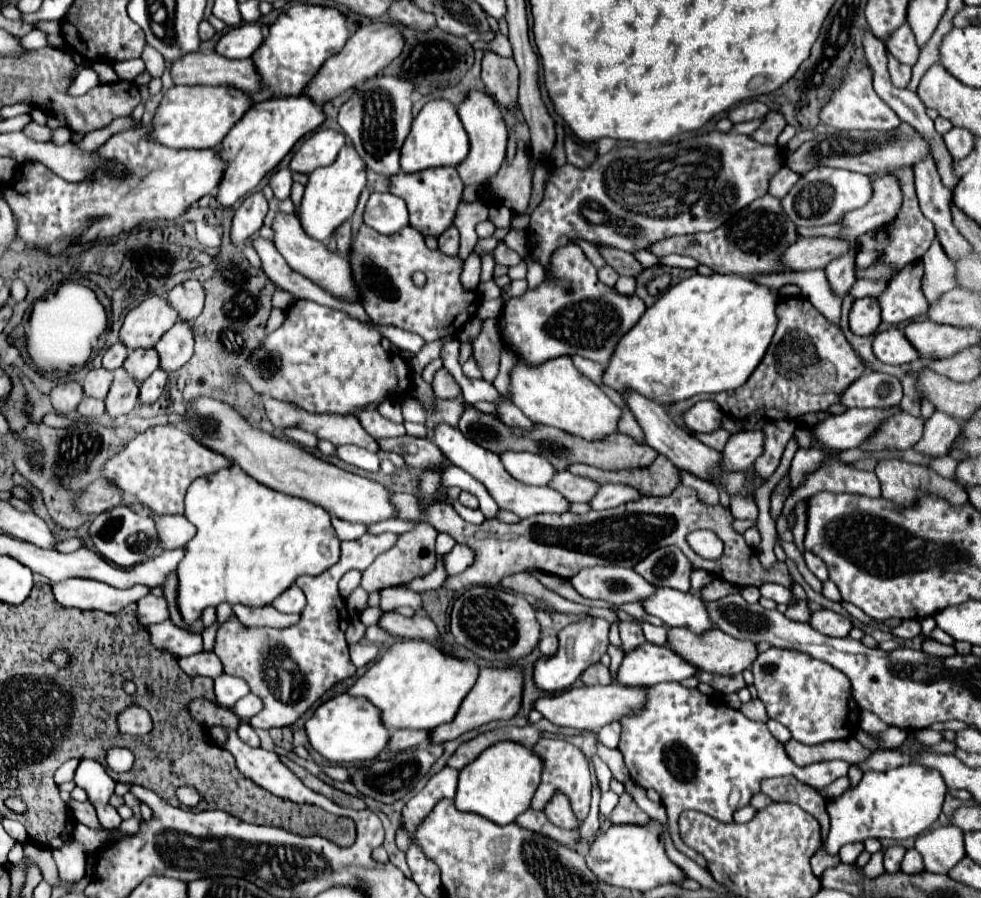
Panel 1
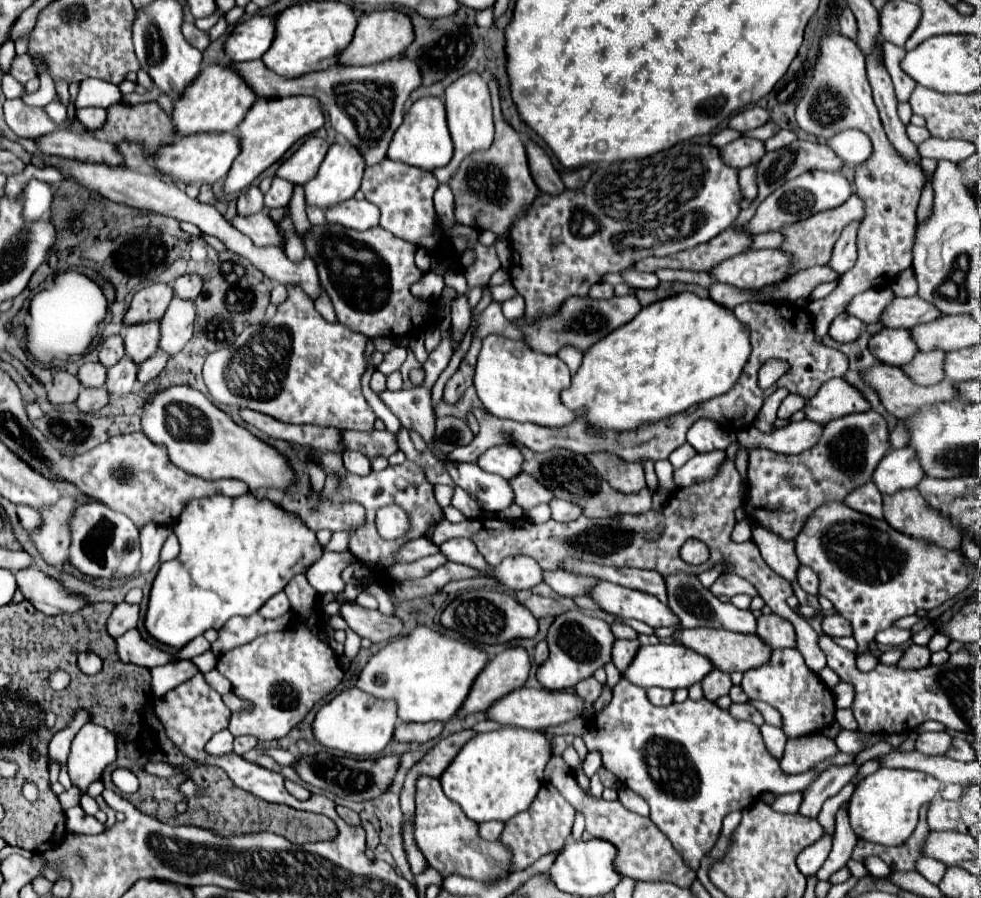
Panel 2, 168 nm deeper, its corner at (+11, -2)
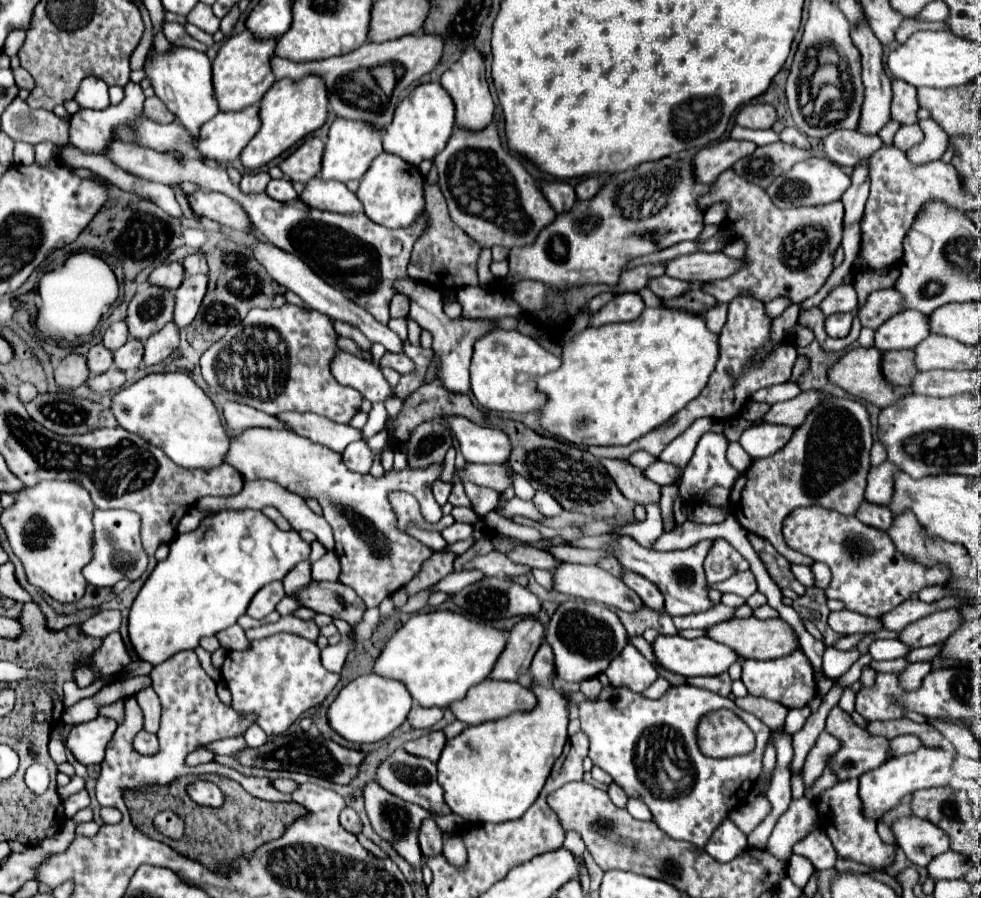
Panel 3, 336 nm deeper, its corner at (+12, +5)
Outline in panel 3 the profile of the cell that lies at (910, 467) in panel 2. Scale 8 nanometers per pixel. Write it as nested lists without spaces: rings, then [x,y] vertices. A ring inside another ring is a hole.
[[[884,462],[868,474],[868,486],[864,494],[866,502],[888,506],[888,500],[892,498],[892,472],[898,472],[898,468],[892,466],[892,462]]]

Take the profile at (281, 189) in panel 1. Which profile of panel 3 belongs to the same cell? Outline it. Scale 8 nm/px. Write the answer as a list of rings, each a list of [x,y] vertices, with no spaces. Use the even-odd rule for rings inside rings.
[[[280,178],[280,180],[270,180],[270,184],[266,186],[266,194],[278,202],[290,202],[294,200],[298,194],[296,190],[292,188],[292,184],[286,180],[286,178]]]

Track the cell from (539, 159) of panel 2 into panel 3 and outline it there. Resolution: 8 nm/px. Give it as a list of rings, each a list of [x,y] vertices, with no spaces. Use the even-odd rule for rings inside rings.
[[[544,182],[542,184],[542,194],[546,196],[546,200],[552,204],[552,208],[560,214],[560,212],[570,212],[572,206],[576,204],[576,194],[574,188],[566,182]]]

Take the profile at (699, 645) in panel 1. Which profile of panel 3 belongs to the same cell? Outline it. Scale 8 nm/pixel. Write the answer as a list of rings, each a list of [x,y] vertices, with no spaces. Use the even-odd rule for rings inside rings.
[[[754,616],[750,618],[734,618],[716,624],[714,628],[708,630],[708,636],[716,642],[722,642],[730,648],[734,648],[742,660],[746,658],[756,658],[756,660],[768,660],[768,658],[782,658],[792,654],[794,650],[800,650],[800,642],[796,632],[782,620],[782,618],[768,618],[768,620],[758,620]]]

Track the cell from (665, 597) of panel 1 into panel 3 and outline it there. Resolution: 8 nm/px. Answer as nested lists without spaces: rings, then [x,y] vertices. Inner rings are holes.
[[[558,564],[552,570],[552,578],[554,590],[574,598],[602,602],[624,612],[634,612],[644,606],[642,600],[620,578],[592,564]]]

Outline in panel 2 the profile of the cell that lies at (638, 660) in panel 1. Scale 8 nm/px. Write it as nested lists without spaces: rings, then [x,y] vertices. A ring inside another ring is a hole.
[[[649,645],[649,647],[639,647],[635,659],[631,661],[631,665],[625,669],[623,679],[627,679],[633,685],[639,687],[667,687],[667,689],[679,689],[679,687],[691,687],[693,683],[701,681],[709,671],[713,669],[713,665],[709,663],[709,659],[705,659],[703,655],[685,649],[681,645]]]

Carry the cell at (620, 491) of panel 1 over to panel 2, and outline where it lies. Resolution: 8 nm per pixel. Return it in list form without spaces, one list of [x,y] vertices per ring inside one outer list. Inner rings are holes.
[[[553,499],[553,503],[549,503],[549,507],[553,513],[553,519],[557,519],[557,521],[573,521],[573,519],[581,517],[581,513],[583,513],[583,509],[579,505],[563,501],[563,499]]]

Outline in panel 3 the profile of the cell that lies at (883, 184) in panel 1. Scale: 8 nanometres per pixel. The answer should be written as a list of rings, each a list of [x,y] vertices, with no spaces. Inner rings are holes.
[[[726,170],[716,178],[710,192],[700,196],[700,210],[708,210],[714,204],[728,204],[724,228],[732,230],[736,238],[744,240],[744,266],[724,280],[712,280],[702,284],[704,294],[714,296],[718,302],[728,304],[736,296],[752,296],[760,302],[770,302],[778,296],[788,298],[792,304],[800,304],[814,296],[834,266],[834,252],[842,242],[842,202],[812,208],[780,210],[768,200],[764,188],[744,182],[732,170]]]

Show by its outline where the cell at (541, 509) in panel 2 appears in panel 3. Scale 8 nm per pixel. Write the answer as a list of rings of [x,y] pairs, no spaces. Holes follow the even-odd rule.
[[[506,463],[506,465],[508,473],[513,480],[513,487],[514,490],[516,490],[516,496],[522,498],[522,500],[532,500],[532,492],[534,492],[534,488],[532,488],[532,486],[530,486],[520,474],[516,474],[508,463]]]

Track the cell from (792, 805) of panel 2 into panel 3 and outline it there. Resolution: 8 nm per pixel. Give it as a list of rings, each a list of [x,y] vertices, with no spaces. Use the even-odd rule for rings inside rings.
[[[748,796],[744,800],[744,804],[740,804],[738,808],[734,808],[730,812],[730,820],[744,832],[750,834],[766,816],[770,814],[770,802],[766,798],[758,798],[758,796]]]

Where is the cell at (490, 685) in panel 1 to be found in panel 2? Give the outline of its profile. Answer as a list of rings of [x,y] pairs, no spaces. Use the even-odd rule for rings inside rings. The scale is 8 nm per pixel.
[[[511,647],[511,649],[505,649],[503,653],[499,653],[497,657],[493,657],[485,669],[477,675],[477,679],[473,681],[471,685],[471,691],[469,691],[469,697],[465,699],[465,703],[461,705],[461,709],[457,711],[457,717],[463,719],[471,713],[487,713],[499,699],[503,699],[505,695],[509,695],[511,691],[519,689],[525,685],[527,681],[527,675],[529,675],[529,655],[523,647]]]

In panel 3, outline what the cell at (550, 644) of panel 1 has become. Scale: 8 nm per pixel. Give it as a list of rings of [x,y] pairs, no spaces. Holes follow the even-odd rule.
[[[544,642],[530,666],[536,706],[506,718],[466,726],[446,742],[438,760],[438,782],[452,814],[470,822],[508,822],[520,818],[540,794],[546,778],[568,740],[568,696],[554,688],[554,654]]]

